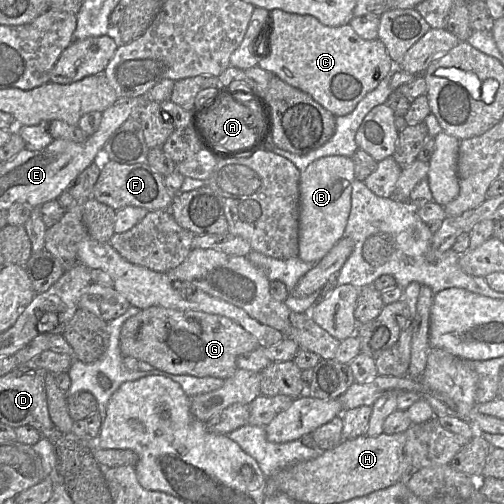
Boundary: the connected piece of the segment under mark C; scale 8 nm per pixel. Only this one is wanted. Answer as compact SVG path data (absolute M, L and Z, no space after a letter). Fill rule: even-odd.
M280 9L271 10L270 19L273 20L273 31L269 30L264 40L258 43L258 47L265 49L265 54L258 56L258 66L309 94L336 117L351 113L366 94L375 89L390 72L393 75L395 71L402 71L397 70L397 65L379 39L365 40L349 24L329 27L314 16L288 13Z

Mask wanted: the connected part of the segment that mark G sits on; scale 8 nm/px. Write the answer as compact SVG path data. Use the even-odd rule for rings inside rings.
M152 306L129 318L120 332L122 356L147 362L175 375L216 377L223 380L238 369L237 357L258 347L257 339L227 317L201 311Z

